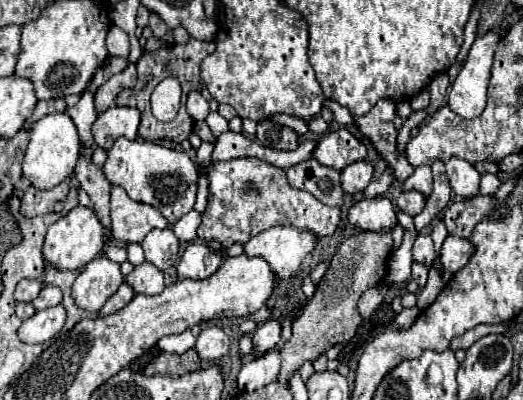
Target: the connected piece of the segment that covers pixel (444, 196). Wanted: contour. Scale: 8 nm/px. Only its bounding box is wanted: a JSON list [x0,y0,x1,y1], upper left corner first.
[414,160,450,232]

